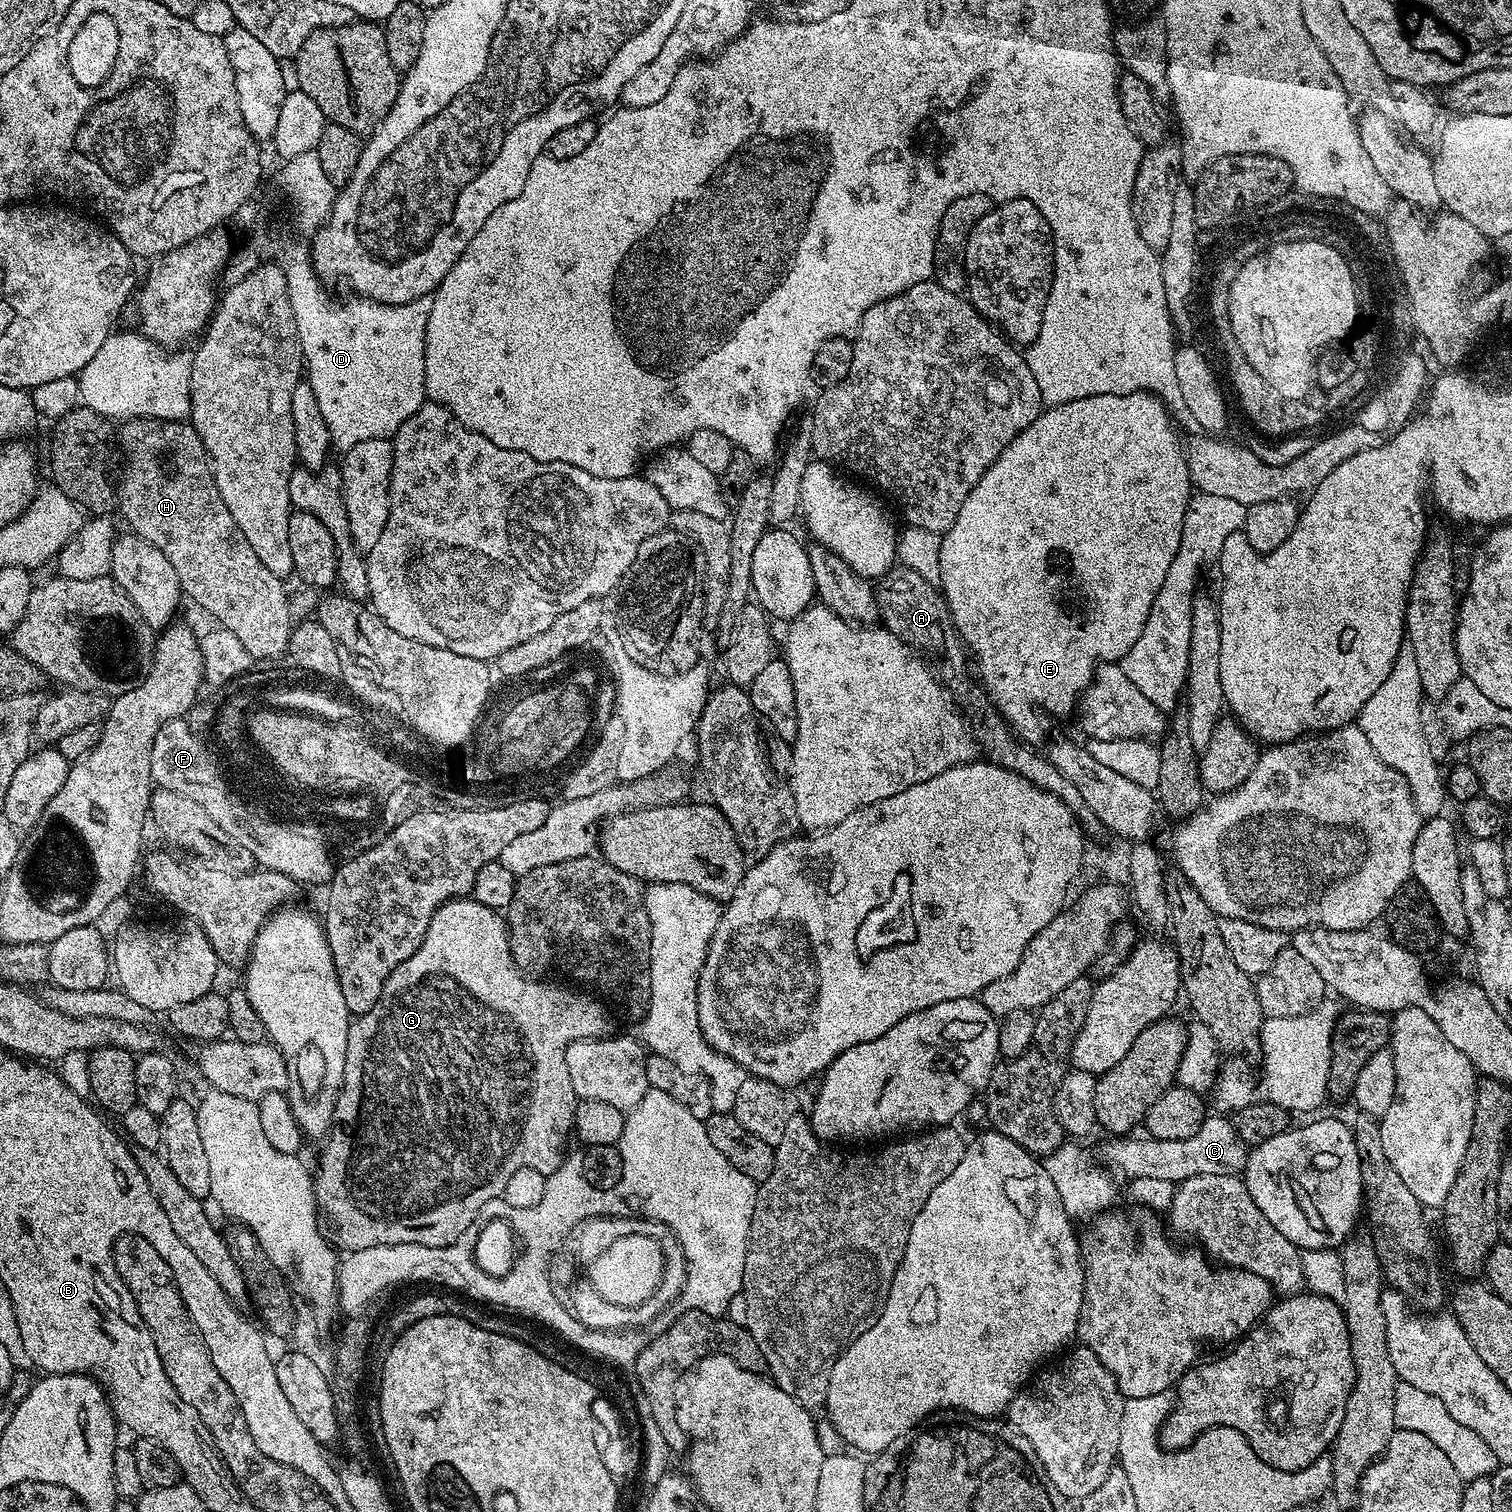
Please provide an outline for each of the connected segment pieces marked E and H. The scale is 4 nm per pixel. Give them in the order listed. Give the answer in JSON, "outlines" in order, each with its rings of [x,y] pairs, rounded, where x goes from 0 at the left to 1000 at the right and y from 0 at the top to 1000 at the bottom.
{"outlines":[[[[761,259],[729,261],[691,269],[688,275],[684,276],[684,279],[681,279],[676,287],[671,288],[663,300],[660,300],[655,311],[649,313],[647,321],[644,321],[639,332],[636,332],[634,343],[631,343],[627,351],[622,354],[620,388],[627,399],[632,419],[644,437],[644,444],[650,460],[656,463],[659,470],[664,474],[665,479],[678,491],[685,491],[683,489],[690,485],[688,471],[694,471],[696,474],[706,474],[708,471],[710,473],[714,458],[721,454],[726,440],[743,437],[747,427],[750,427],[755,420],[758,409],[761,409],[761,401],[763,401],[763,396],[766,396],[766,390],[771,383],[771,377],[774,377],[774,372],[776,372],[776,366],[782,358],[784,335],[786,330],[790,327],[786,313],[786,303],[778,286],[779,283],[772,269]]],[[[86,277],[81,278],[79,281],[79,283],[79,294],[78,291],[78,296],[82,298],[82,307],[85,310],[82,310],[79,312],[79,317],[78,315],[78,319],[75,323],[75,328],[78,331],[78,339],[79,336],[79,339],[82,341],[82,344],[85,347],[87,351],[89,353],[89,354],[93,354],[97,358],[99,358],[99,361],[102,361],[104,364],[107,364],[107,366],[110,366],[110,370],[112,372],[112,374],[115,374],[115,380],[118,380],[118,382],[119,383],[119,390],[120,392],[122,395],[124,394],[128,397],[128,399],[130,399],[131,401],[133,402],[135,405],[138,405],[139,407],[141,407],[142,412],[145,413],[145,415],[149,415],[149,417],[152,417],[153,419],[155,419],[155,421],[160,425],[160,427],[163,427],[163,430],[167,434],[167,437],[172,438],[172,437],[180,437],[182,434],[187,435],[190,430],[190,423],[192,422],[192,419],[193,419],[193,413],[194,412],[194,408],[193,408],[193,405],[190,401],[190,392],[188,390],[188,384],[186,383],[185,381],[182,381],[181,380],[179,380],[179,377],[176,377],[176,374],[173,374],[173,372],[171,369],[171,366],[168,366],[168,364],[165,362],[165,358],[163,358],[163,353],[160,353],[160,351],[157,351],[157,345],[155,345],[155,343],[152,340],[152,337],[149,337],[149,332],[147,332],[147,327],[144,327],[144,321],[143,321],[143,317],[140,315],[140,308],[138,304],[138,299],[134,295],[134,290],[131,290],[131,287],[128,284],[126,280],[124,279],[117,279],[116,278],[103,278],[103,277]]]]}

